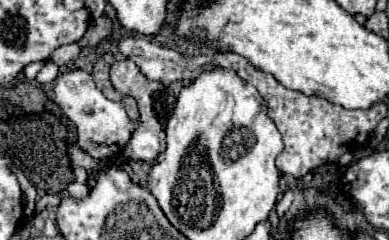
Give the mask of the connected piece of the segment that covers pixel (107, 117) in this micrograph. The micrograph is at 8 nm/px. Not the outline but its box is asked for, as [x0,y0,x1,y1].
[55,70,133,158]

